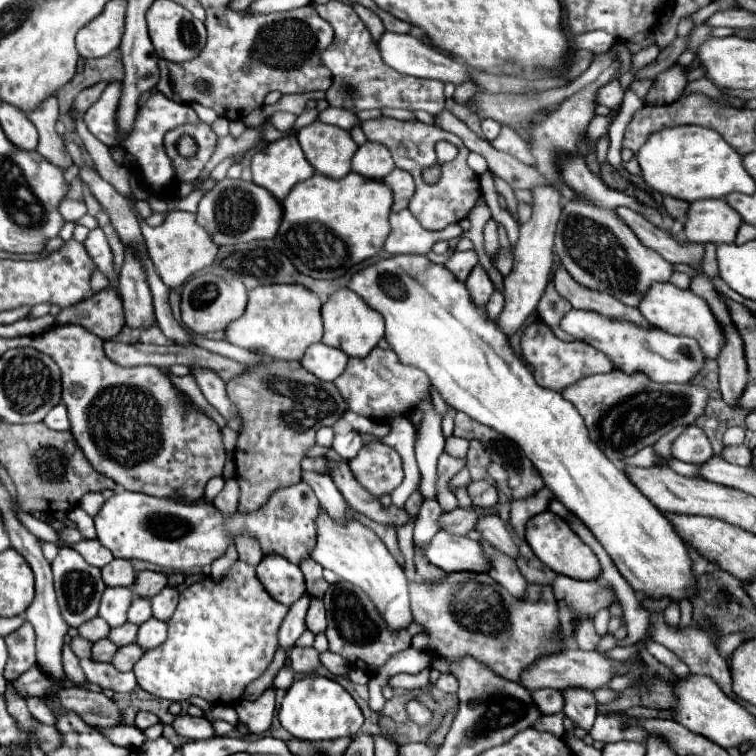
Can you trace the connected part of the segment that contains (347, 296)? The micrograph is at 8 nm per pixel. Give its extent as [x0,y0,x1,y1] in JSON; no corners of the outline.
[323,289,385,357]

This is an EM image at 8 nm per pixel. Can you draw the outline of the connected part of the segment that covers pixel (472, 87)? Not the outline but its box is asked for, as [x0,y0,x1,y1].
[453,81,477,103]

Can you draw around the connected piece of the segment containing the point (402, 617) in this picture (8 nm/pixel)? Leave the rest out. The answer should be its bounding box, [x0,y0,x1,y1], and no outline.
[309,507,413,629]

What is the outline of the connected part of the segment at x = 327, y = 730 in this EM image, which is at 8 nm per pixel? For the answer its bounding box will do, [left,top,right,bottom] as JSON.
[277,675,363,741]

